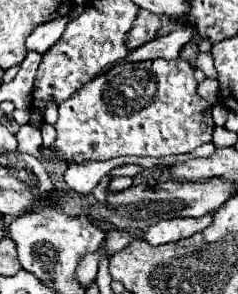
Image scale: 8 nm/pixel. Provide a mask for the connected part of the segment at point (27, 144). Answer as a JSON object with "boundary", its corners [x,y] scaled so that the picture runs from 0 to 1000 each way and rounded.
{"boundary":[[[92,429],[84,442],[76,442],[76,456],[67,456],[67,476],[76,476],[76,510],[84,517],[109,517],[109,524],[134,524],[134,531],[151,531],[151,537],[176,537],[176,510],[168,510],[168,497],[176,497],[176,463],[168,463],[168,449],[151,442],[151,435],[134,435],[134,429]]]}

